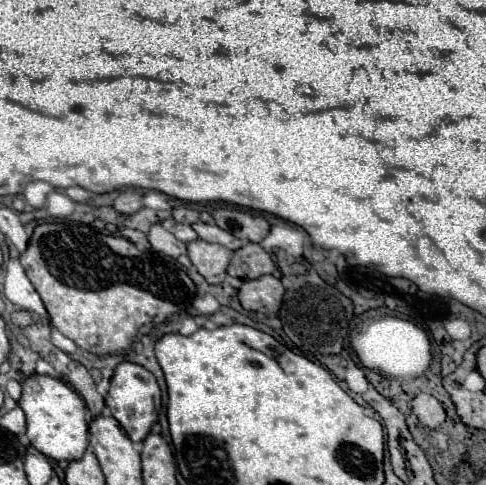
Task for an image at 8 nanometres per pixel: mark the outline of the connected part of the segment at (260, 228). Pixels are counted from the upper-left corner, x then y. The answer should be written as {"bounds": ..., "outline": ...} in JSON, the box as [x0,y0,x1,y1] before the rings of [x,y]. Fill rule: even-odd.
{"bounds":[213,208,271,242],"outline":[[[217,208],[213,212],[213,218],[219,228],[231,232],[233,236],[249,242],[261,242],[271,226],[263,216],[253,216],[243,210],[229,210],[229,208]]]}

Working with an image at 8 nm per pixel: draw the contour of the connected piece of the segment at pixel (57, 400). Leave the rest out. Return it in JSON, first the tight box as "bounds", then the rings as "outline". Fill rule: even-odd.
{"bounds":[19,374,89,462],"outline":[[[41,374],[29,376],[21,386],[23,394],[19,406],[27,416],[27,438],[31,440],[31,446],[35,446],[41,454],[57,462],[81,460],[83,452],[87,450],[87,436],[89,436],[83,398],[75,390],[71,390],[65,382]]]}

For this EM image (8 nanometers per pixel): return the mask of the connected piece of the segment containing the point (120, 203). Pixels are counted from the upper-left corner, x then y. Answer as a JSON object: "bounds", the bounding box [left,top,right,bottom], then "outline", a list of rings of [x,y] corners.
{"bounds":[113,188,143,214],"outline":[[[125,188],[117,198],[113,208],[121,214],[135,214],[139,208],[143,208],[143,196],[135,188]]]}

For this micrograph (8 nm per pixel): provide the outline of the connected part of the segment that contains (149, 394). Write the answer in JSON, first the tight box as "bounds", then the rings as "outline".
{"bounds":[105,362,161,442],"outline":[[[121,362],[115,368],[109,394],[105,396],[105,404],[111,412],[111,416],[121,424],[121,428],[127,432],[127,436],[133,442],[143,442],[145,436],[149,434],[151,426],[157,422],[159,402],[161,402],[161,390],[155,382],[155,376],[149,370],[145,370],[143,366],[137,366],[133,362]]]}

